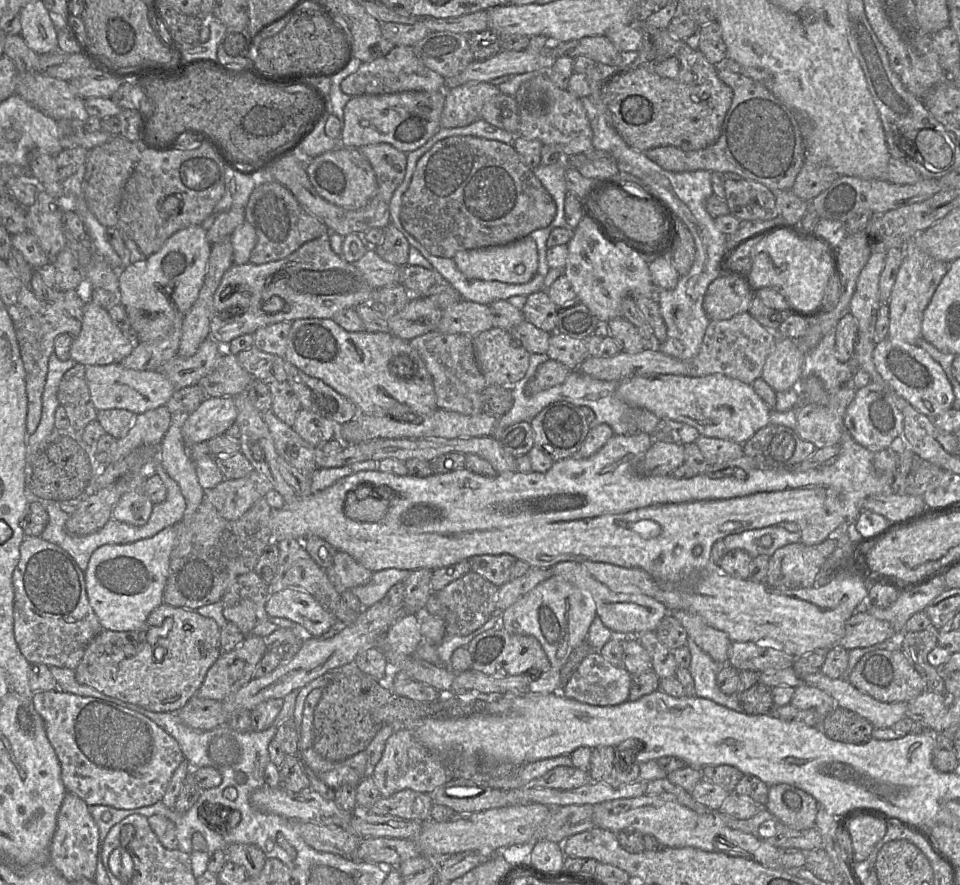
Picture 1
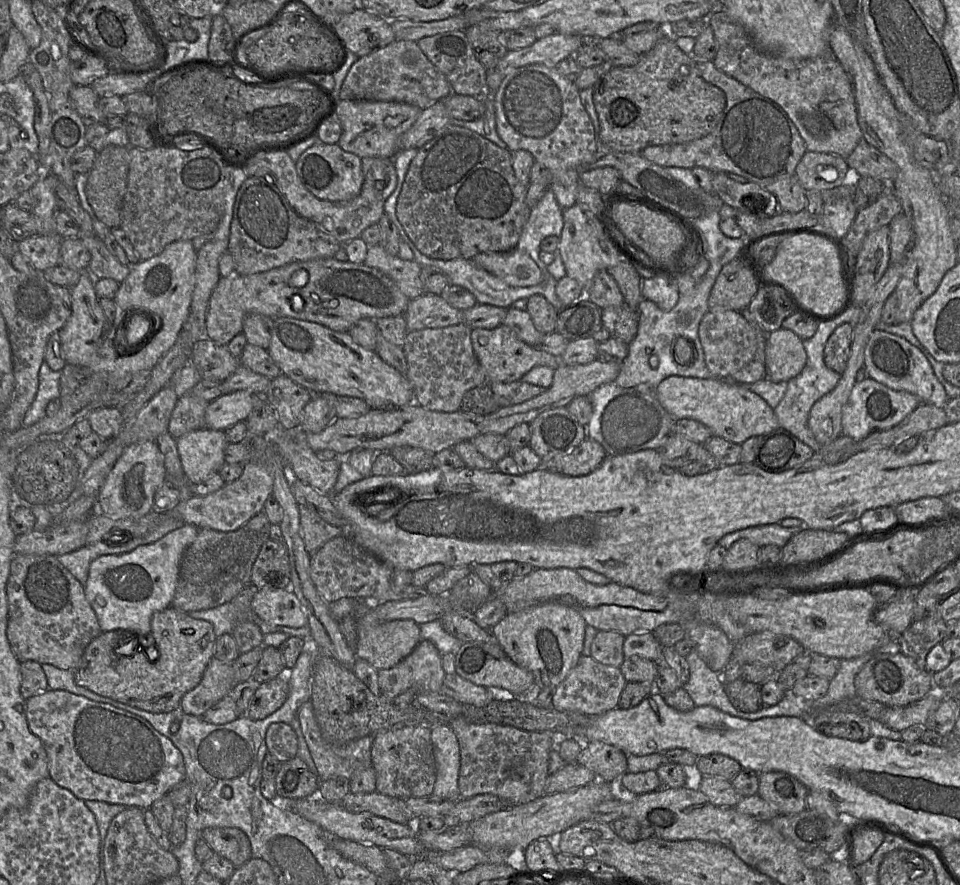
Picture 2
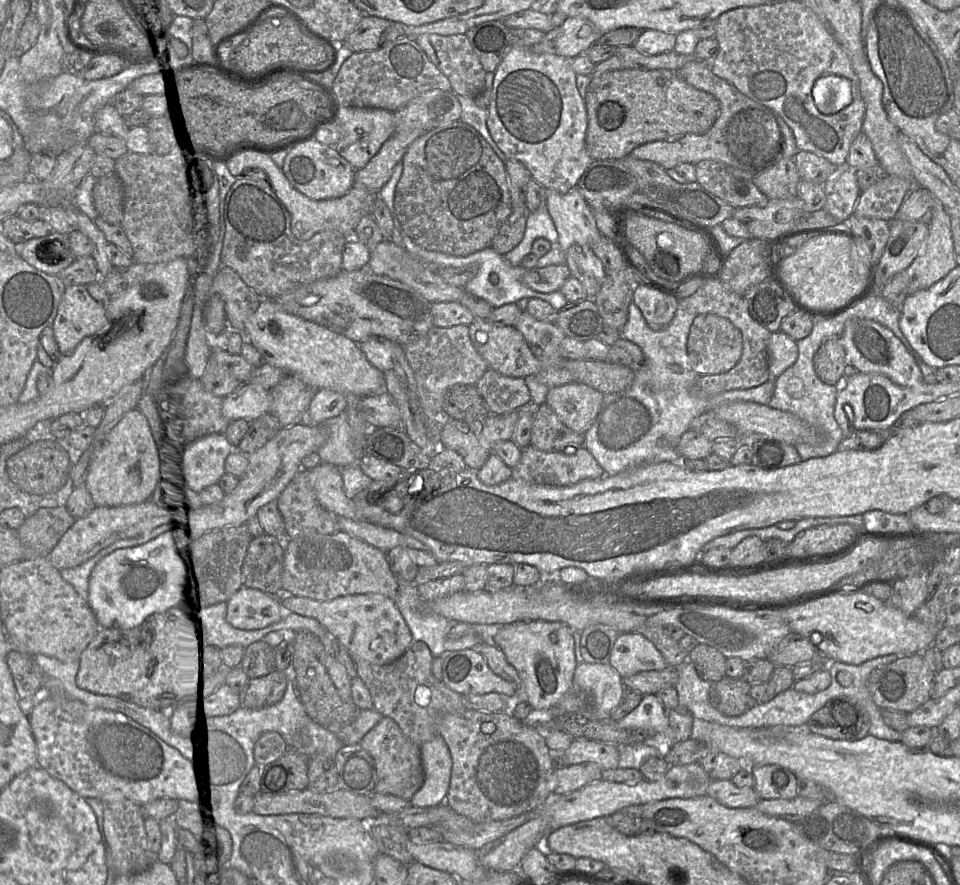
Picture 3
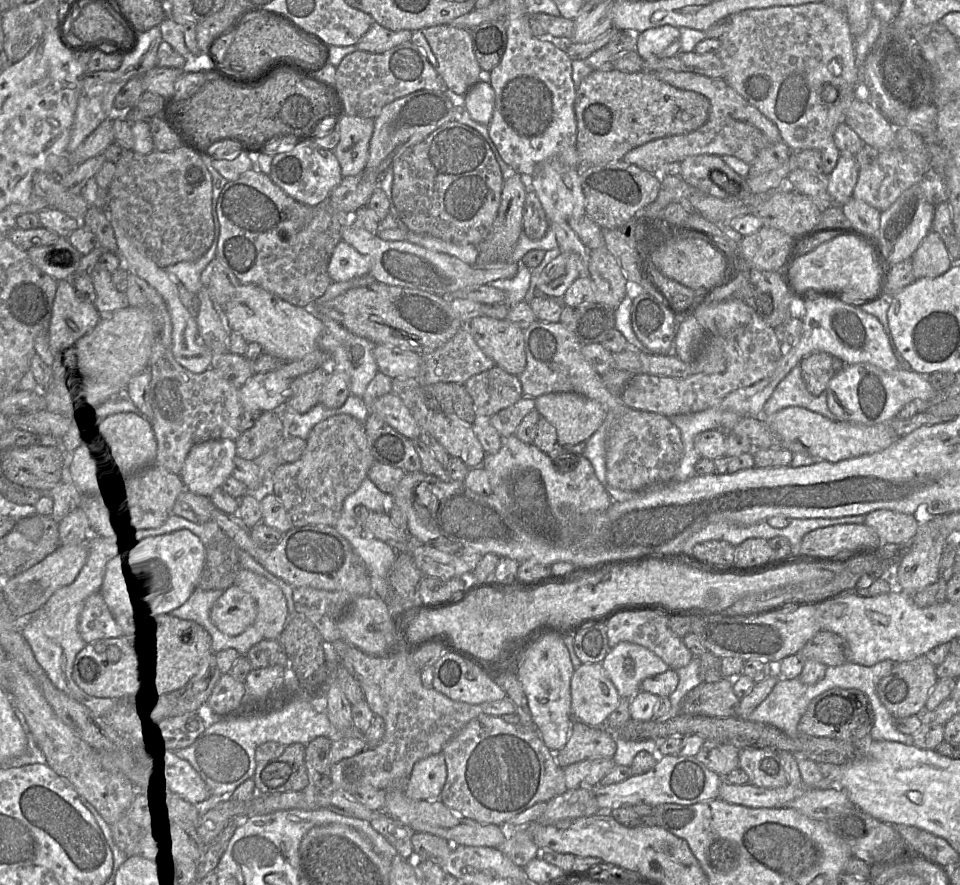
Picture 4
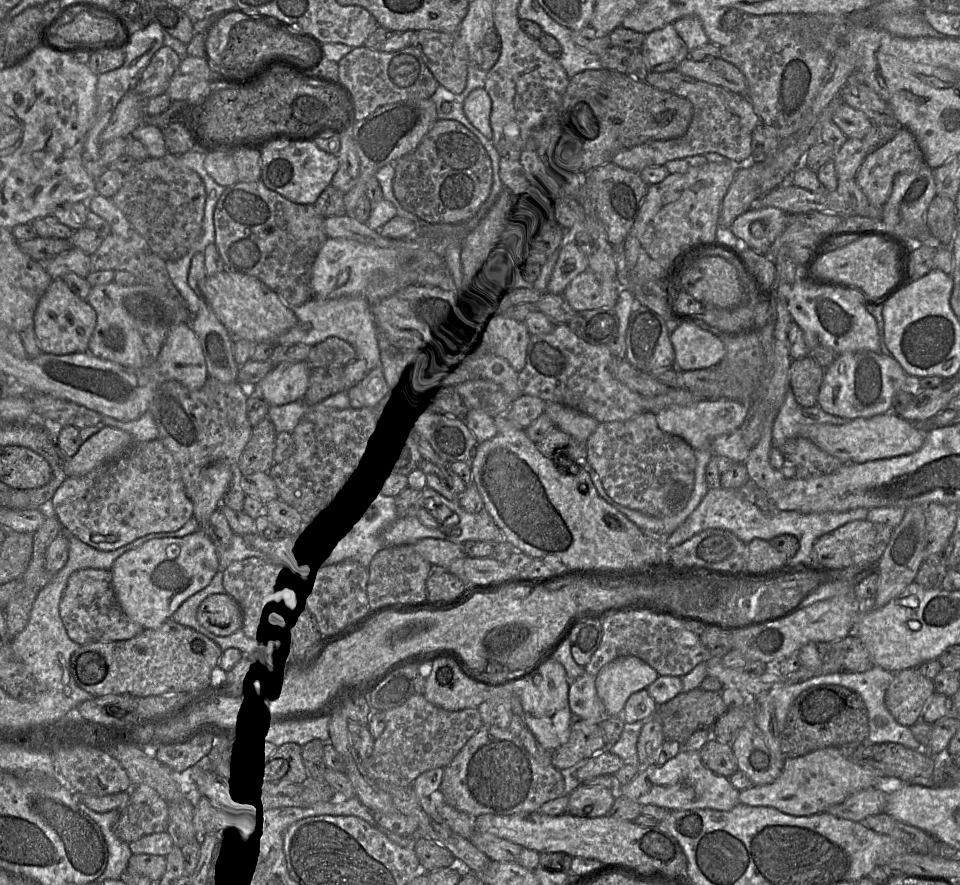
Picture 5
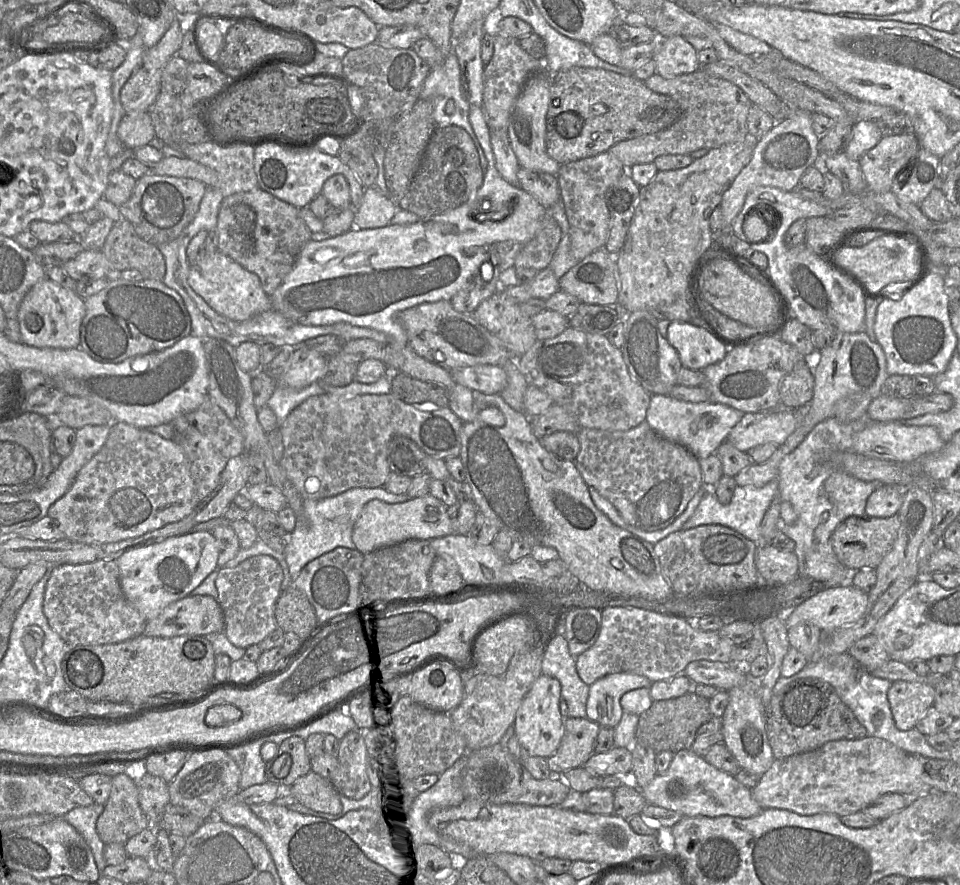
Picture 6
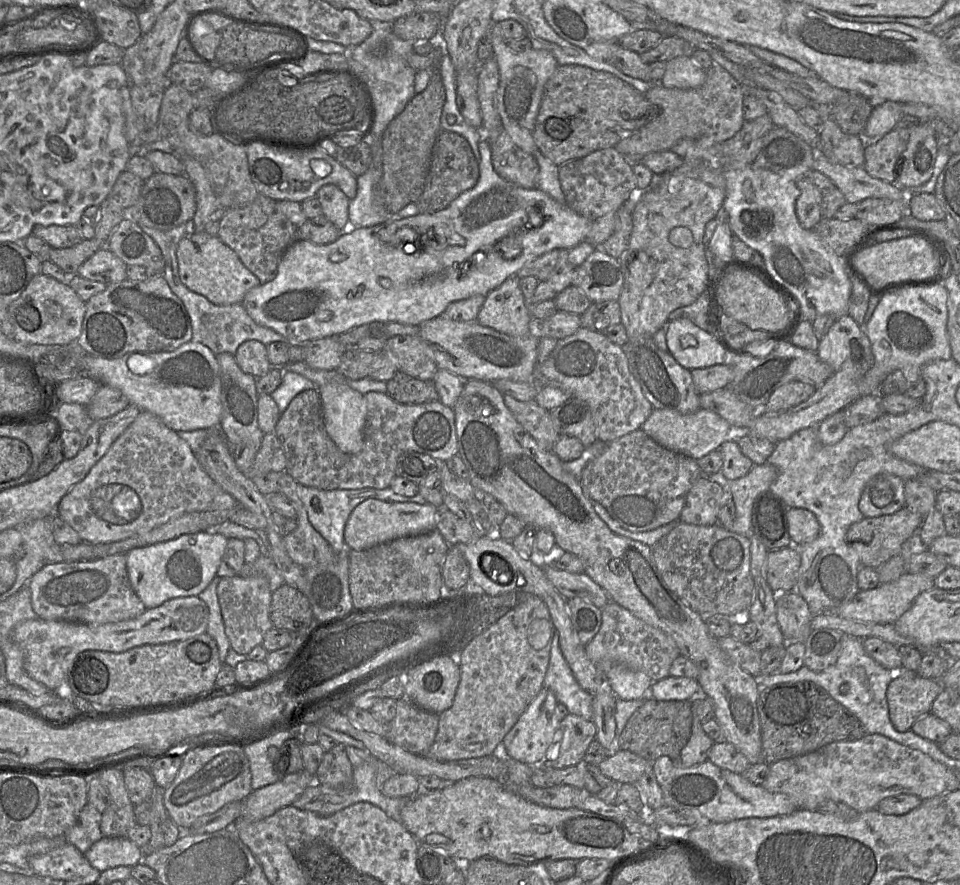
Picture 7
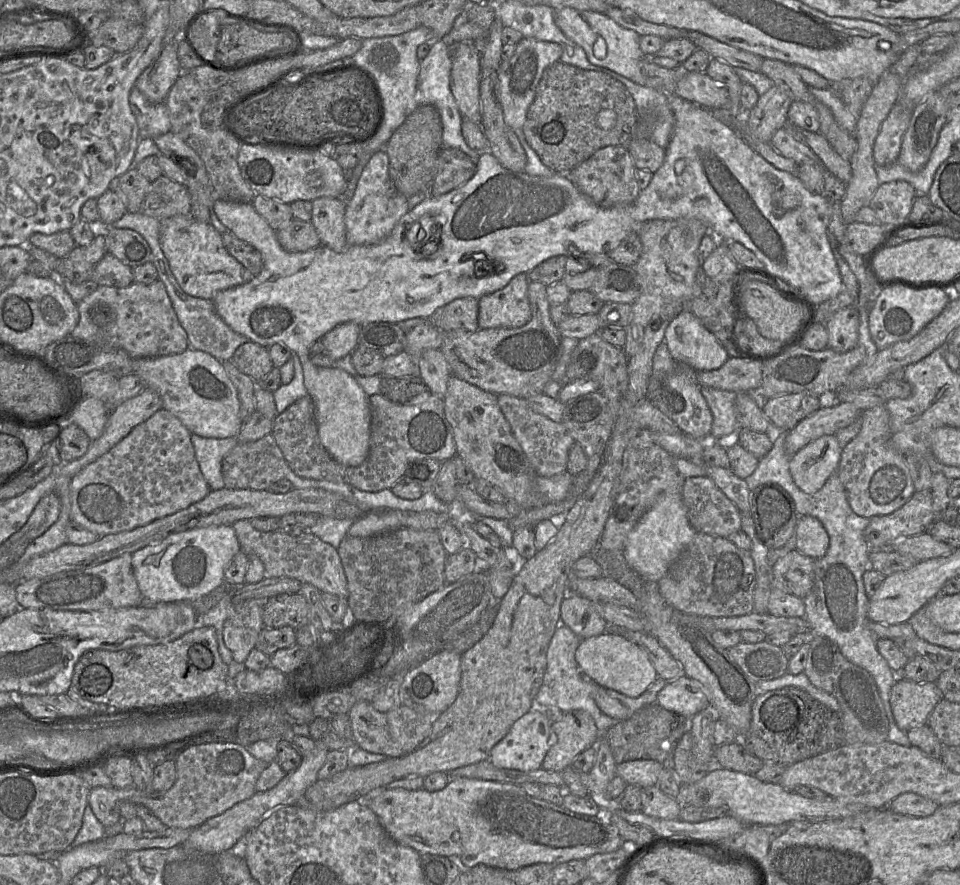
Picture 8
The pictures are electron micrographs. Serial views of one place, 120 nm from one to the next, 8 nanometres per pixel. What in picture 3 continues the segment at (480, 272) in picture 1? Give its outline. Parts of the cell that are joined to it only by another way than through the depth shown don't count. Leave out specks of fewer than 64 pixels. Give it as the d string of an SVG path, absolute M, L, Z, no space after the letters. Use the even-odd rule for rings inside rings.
M566 264L550 265L543 268L528 269L522 278L522 282L532 290L551 293L560 291L570 276Z

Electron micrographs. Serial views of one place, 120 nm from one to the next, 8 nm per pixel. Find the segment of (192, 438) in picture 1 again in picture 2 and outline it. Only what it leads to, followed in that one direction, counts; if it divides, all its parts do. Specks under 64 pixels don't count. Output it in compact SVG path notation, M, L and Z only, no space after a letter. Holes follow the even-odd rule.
M248 391L222 394L209 402L205 412L205 428L225 432L230 426L247 420L253 406L254 395Z

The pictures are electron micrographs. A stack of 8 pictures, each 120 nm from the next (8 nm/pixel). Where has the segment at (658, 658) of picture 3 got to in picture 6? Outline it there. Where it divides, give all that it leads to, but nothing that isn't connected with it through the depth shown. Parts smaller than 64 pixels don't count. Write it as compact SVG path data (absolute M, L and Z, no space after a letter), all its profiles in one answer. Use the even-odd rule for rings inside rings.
M614 673L598 679L589 687L586 718L615 728L624 713L621 697L631 690L649 688L650 684L647 677L632 673Z

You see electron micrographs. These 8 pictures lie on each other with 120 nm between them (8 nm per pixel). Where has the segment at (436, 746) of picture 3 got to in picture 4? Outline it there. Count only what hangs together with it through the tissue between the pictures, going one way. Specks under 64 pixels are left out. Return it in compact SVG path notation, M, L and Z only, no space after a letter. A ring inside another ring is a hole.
M443 753L428 756L415 763L403 793L413 801L438 801L446 778L447 768Z

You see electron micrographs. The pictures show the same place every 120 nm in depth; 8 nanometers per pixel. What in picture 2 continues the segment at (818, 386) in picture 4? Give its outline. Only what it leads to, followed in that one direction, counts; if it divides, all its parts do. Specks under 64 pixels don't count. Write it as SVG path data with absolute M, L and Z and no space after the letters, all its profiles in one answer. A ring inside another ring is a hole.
M849 323L838 326L829 336L824 348L825 365L842 375L850 356L854 327Z

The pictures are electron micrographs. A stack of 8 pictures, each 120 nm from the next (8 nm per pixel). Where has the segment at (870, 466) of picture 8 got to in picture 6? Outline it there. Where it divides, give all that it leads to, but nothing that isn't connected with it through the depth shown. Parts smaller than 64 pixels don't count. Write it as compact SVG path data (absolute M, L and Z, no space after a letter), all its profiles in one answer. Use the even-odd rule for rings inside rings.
M887 484L879 485L867 499L866 516L888 518L898 514L903 503L904 493L909 488Z

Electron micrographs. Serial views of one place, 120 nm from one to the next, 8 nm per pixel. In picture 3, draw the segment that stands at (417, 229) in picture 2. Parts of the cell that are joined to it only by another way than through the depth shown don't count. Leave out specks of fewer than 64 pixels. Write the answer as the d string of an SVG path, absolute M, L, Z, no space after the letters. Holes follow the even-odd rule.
M454 121L420 135L402 157L402 175L396 185L394 210L400 225L414 243L426 250L467 256L490 244L512 213L506 164L472 126Z

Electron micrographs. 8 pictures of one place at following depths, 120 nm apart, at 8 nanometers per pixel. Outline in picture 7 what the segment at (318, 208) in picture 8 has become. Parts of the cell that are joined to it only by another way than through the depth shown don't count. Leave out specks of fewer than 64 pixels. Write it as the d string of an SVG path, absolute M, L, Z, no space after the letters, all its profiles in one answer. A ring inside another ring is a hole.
M326 184L317 193L322 215L331 221L338 230L349 228L349 202L345 193L334 184Z

